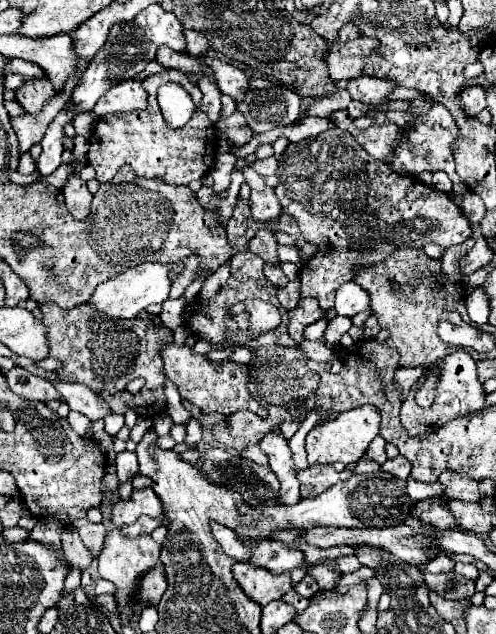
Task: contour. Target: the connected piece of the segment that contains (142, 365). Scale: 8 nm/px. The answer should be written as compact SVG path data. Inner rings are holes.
M43 303L39 307L43 311L43 325L47 327L51 339L51 353L63 361L63 369L59 369L61 379L87 385L111 405L113 413L137 411L139 415L149 417L165 409L165 373L159 349L171 343L173 331L167 329L159 317L139 313L135 319L113 321L111 317L101 317L89 303L73 309L61 309L53 303ZM135 377L143 377L145 385L139 393L131 395L127 391L127 383Z

